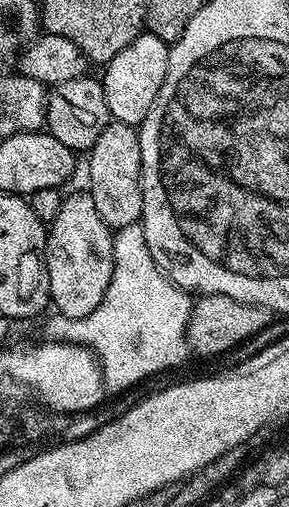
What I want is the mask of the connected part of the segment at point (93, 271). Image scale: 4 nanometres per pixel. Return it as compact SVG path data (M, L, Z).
M87 191L65 195L58 218L48 228L44 261L50 278L50 304L59 315L77 320L98 310L114 274L114 232L102 220L94 198Z

